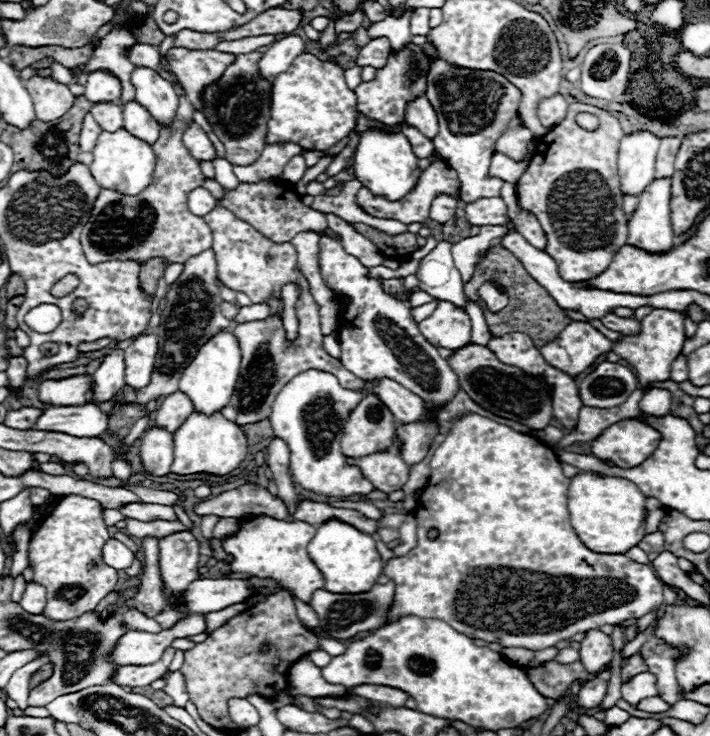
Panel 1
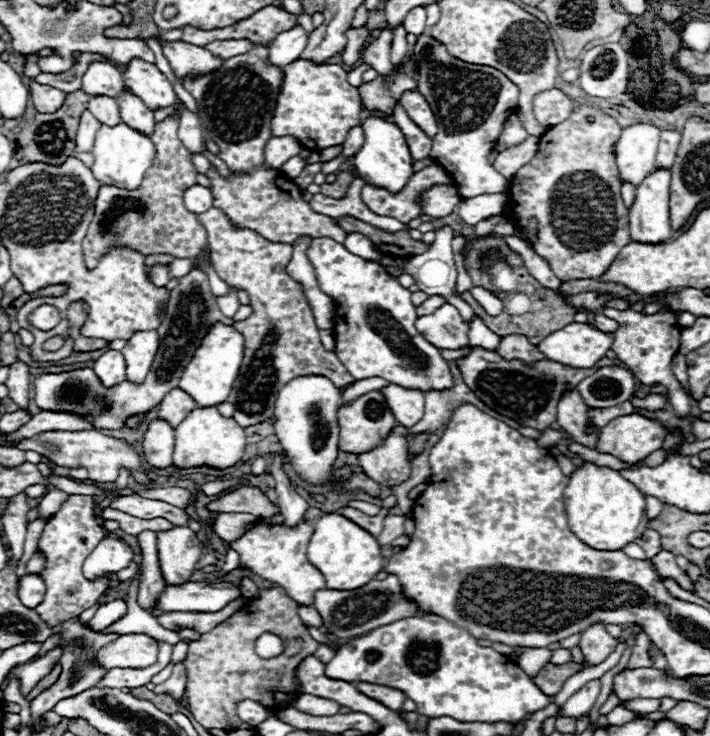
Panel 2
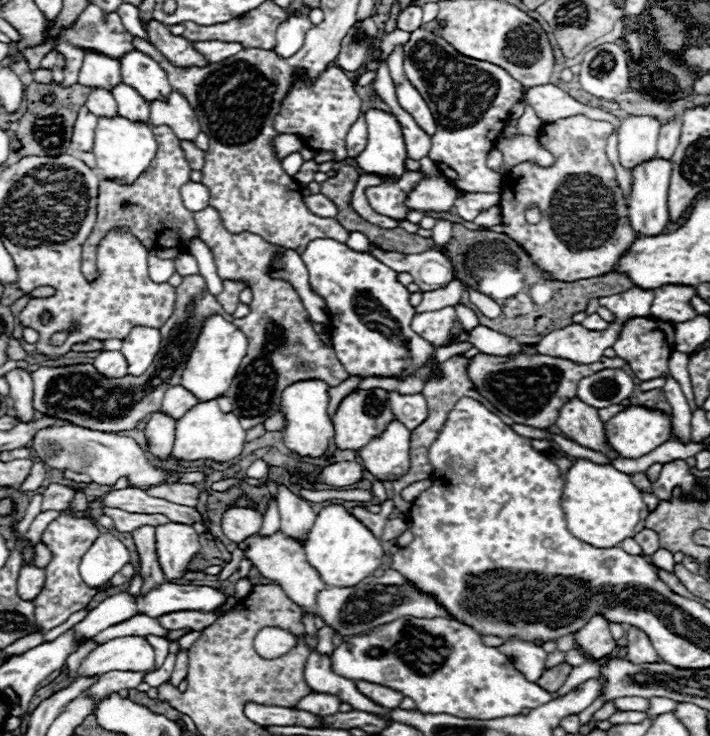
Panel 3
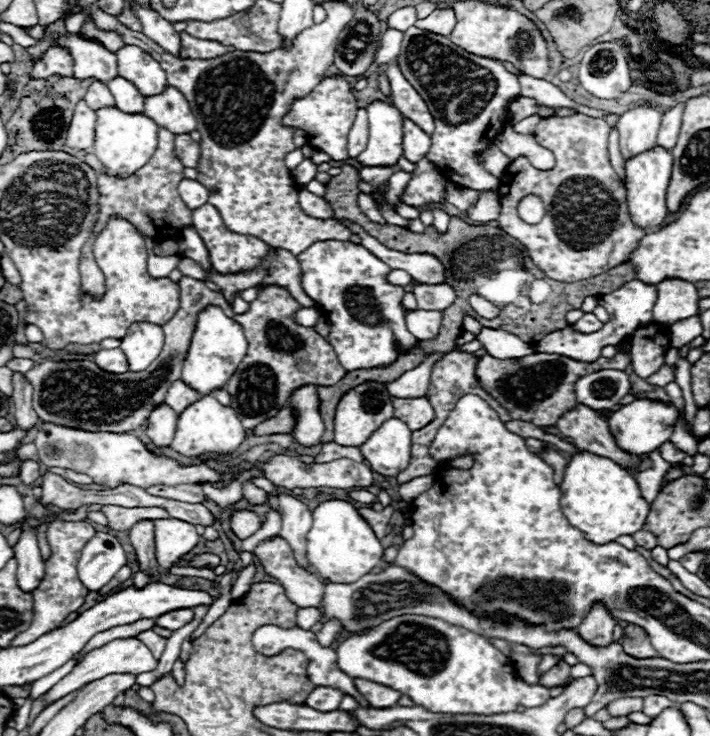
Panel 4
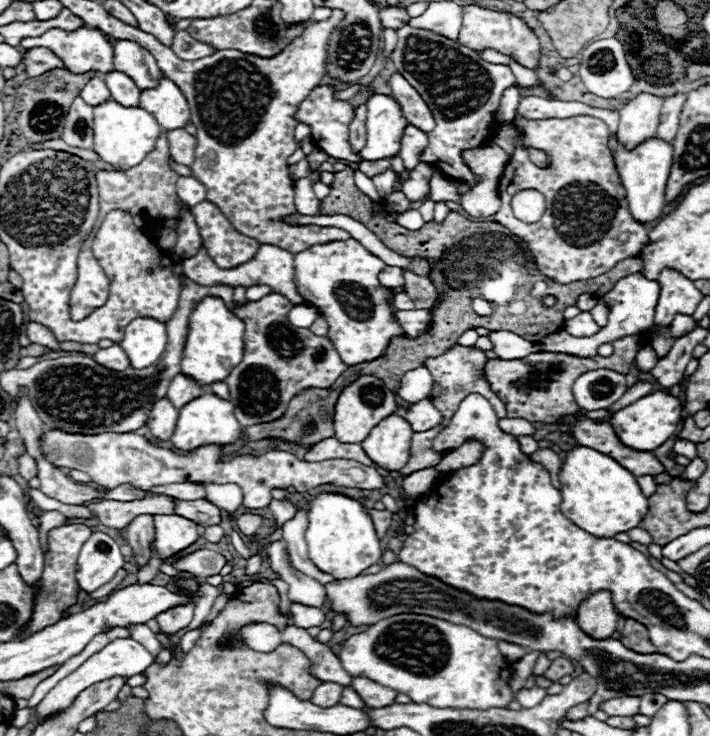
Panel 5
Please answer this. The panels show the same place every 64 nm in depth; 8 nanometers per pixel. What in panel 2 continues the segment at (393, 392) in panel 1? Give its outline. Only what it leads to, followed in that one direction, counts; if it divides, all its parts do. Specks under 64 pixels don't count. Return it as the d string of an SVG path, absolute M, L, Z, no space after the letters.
M388 384L380 392L384 394L384 400L388 402L388 408L392 408L392 414L396 416L396 422L400 426L412 428L424 416L424 394L422 392L406 390L398 384Z

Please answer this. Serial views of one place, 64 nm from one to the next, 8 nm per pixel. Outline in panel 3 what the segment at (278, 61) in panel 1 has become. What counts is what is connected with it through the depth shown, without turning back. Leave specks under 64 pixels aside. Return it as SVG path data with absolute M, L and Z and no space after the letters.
M288 14L288 20L276 32L274 52L280 58L294 56L304 46L304 36L310 28L312 28L312 22L308 18L298 18L298 16Z

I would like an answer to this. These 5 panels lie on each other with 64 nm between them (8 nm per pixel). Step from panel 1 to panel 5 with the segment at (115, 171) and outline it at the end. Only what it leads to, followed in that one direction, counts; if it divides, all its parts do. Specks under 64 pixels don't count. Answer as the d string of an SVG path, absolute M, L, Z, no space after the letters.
M114 100L94 108L94 152L100 156L100 160L112 164L116 170L130 170L138 166L156 146L160 132L160 124L144 108L124 108Z

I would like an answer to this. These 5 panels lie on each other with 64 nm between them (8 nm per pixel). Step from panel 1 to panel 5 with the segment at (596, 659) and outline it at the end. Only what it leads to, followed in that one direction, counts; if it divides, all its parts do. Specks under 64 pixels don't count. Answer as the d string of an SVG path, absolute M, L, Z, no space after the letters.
M596 592L588 596L584 604L580 604L578 626L584 628L584 632L594 640L604 640L612 636L618 626L618 614L614 612L608 592Z

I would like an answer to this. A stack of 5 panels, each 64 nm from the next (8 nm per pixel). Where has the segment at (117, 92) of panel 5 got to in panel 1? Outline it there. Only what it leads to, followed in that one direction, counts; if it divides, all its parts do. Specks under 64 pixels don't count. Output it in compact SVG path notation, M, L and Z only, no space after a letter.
M130 102L122 108L122 112L124 112L124 128L128 128L132 136L154 146L156 138L160 136L160 128L158 122L146 112L146 108L142 108L138 102Z

